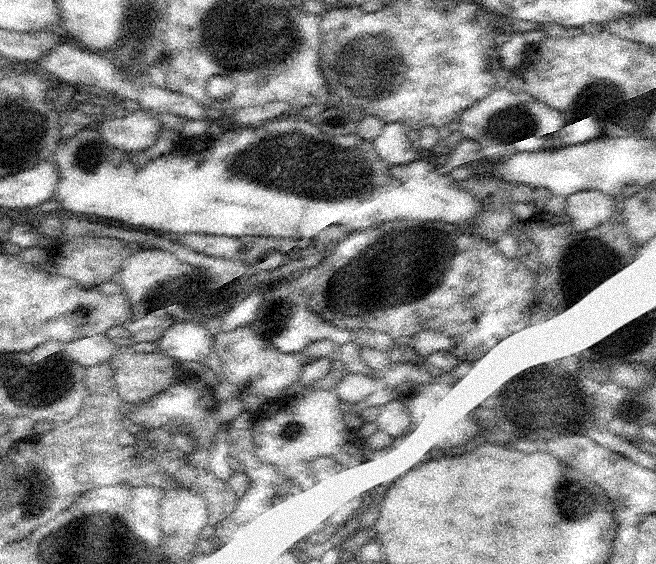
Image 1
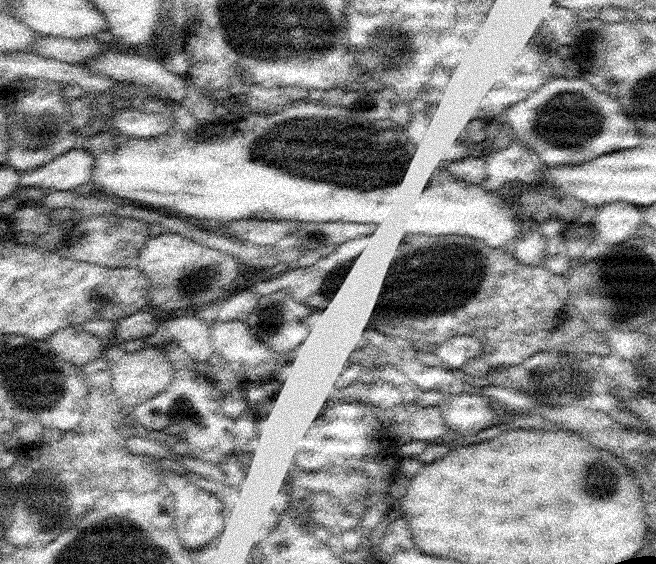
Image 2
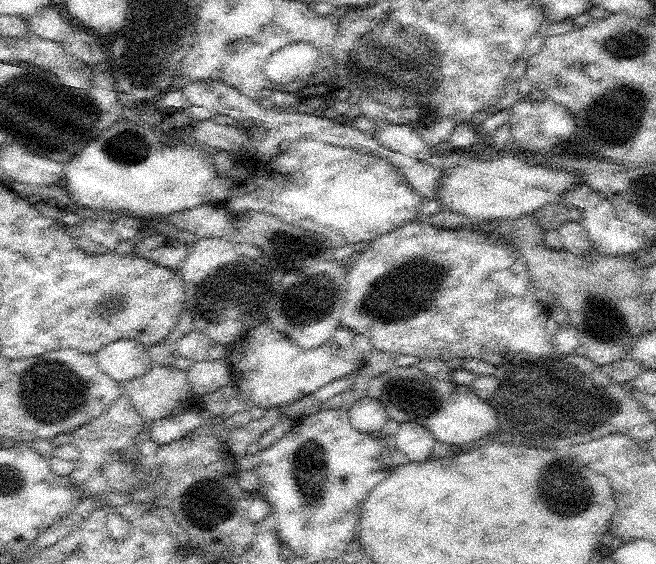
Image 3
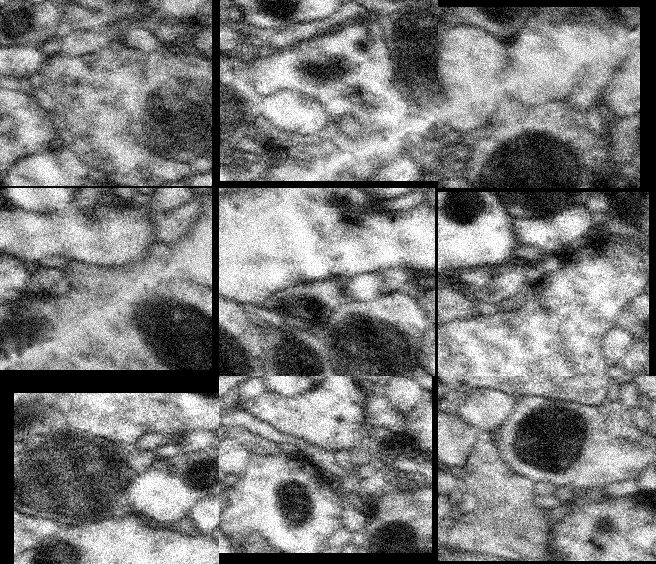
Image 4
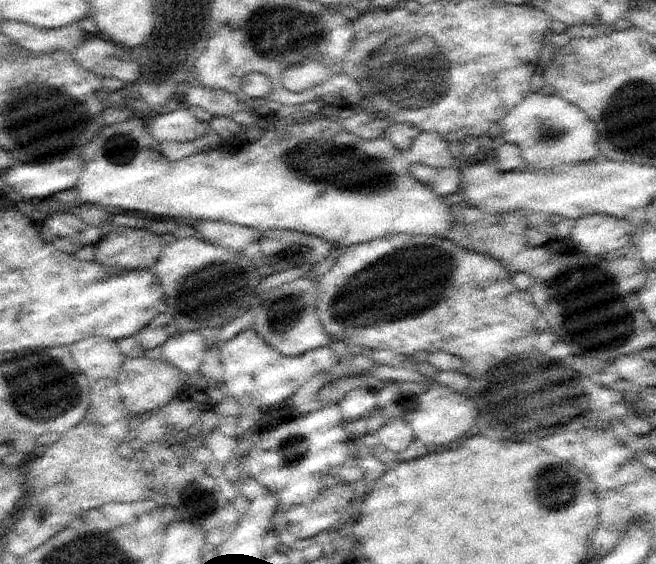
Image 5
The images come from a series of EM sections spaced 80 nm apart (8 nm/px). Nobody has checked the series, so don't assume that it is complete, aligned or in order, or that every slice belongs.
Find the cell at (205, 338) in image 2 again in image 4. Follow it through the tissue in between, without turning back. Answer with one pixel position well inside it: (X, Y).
(402, 391)

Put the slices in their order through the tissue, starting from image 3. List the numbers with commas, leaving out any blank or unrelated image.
3, 4, 5, 1, 2

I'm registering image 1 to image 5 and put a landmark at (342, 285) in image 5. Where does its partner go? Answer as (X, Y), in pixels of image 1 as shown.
(339, 271)

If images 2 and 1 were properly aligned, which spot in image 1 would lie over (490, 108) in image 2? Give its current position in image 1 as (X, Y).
(439, 115)

